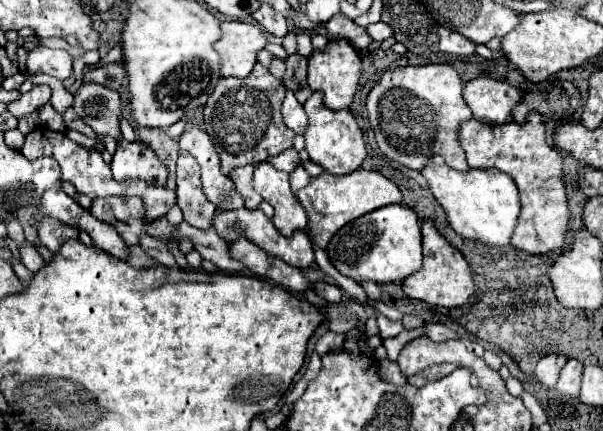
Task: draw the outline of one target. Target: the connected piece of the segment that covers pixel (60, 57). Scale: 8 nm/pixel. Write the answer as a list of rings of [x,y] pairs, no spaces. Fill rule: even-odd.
[[[38,46],[28,54],[28,72],[32,76],[48,74],[64,80],[72,76],[74,72],[72,64],[74,64],[74,58],[66,50],[52,50],[46,46]]]

